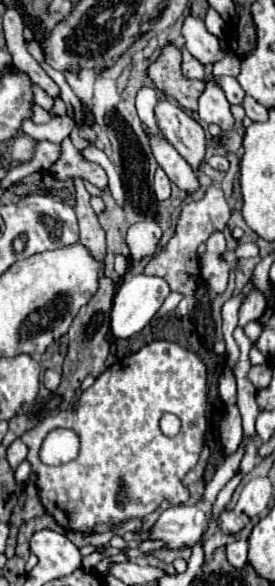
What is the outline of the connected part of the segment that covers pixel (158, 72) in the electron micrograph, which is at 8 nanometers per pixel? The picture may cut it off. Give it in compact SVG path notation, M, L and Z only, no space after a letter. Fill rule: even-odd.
M168 42L162 46L160 56L148 66L146 74L166 96L172 96L180 106L186 106L186 110L196 110L198 96L202 94L202 82L190 82L188 78L182 78L180 62L180 50L176 44Z

